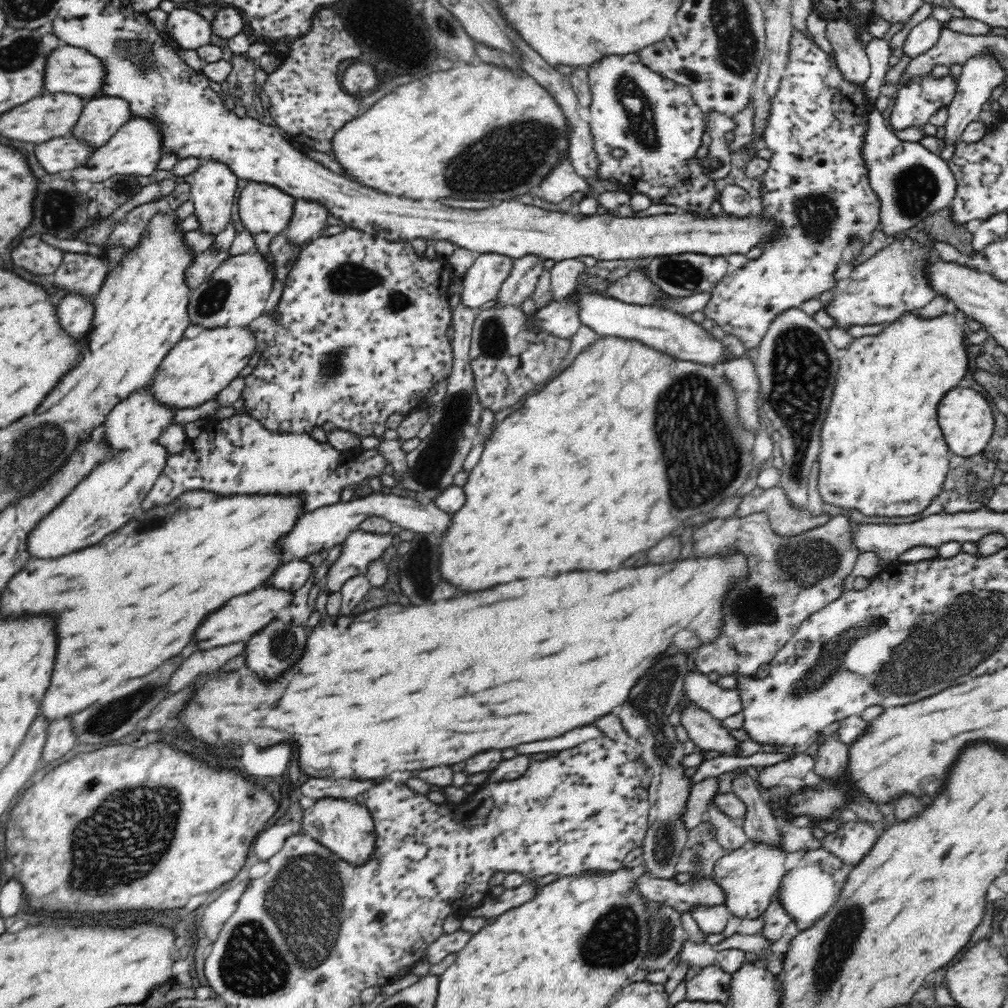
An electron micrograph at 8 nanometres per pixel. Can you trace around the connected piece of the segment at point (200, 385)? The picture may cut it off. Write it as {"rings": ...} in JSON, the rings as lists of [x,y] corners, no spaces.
{"rings":[[[248,328],[204,329],[192,339],[178,341],[154,371],[148,384],[149,394],[160,406],[176,411],[198,408],[213,400],[240,370],[248,366],[250,356],[255,354],[251,334]]]}

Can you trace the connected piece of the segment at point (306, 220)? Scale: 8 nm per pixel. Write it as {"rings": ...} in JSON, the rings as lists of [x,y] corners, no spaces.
{"rings":[[[300,198],[293,202],[290,220],[282,233],[288,244],[305,246],[330,221],[331,218],[323,206]]]}

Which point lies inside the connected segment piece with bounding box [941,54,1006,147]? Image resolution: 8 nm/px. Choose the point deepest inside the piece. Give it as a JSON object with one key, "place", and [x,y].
{"place":[980,75]}

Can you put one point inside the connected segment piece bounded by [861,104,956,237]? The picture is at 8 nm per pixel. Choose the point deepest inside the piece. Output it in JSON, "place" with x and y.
{"place":[910,182]}

